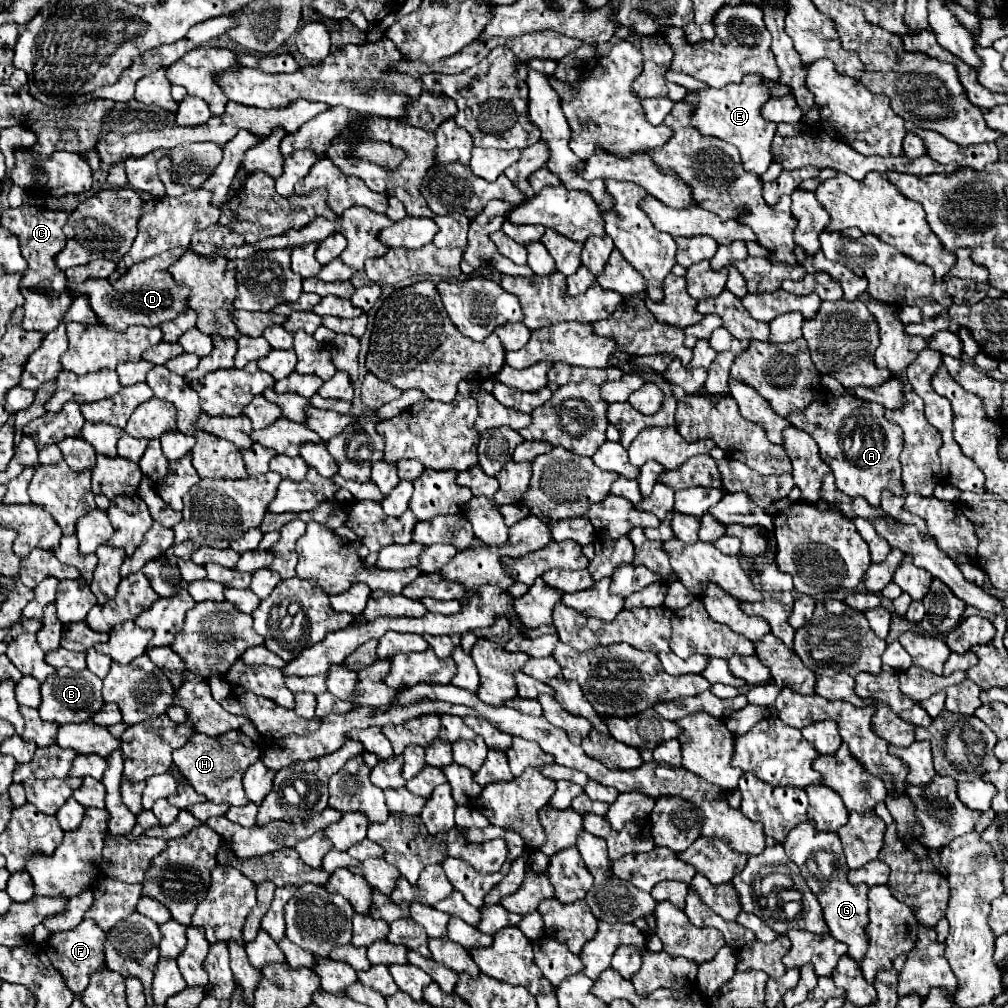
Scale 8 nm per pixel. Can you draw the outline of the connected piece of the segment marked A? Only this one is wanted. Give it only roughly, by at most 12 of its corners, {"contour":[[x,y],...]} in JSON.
{"contour":[[825,394],[787,416],[837,488],[879,506],[901,492],[885,408]]}

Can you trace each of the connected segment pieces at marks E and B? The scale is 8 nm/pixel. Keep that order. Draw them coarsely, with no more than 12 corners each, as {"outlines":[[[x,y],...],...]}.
{"outlines":[[[761,74],[689,92],[693,126],[733,144],[761,176],[777,132]],[[59,668],[41,684],[39,716],[79,724],[101,710],[101,678]]]}

